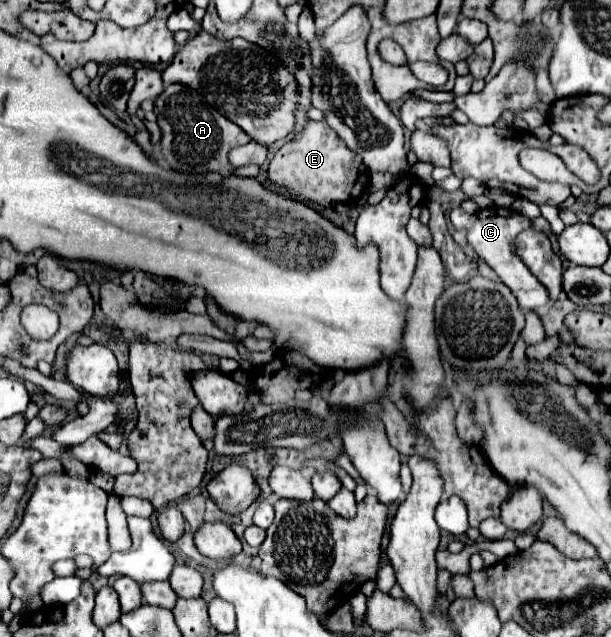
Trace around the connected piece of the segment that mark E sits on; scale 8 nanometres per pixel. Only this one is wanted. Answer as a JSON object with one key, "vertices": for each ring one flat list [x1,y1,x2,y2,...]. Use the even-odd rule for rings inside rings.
{"vertices":[[308,118,300,136,286,142,274,154,268,168,268,182,280,192,288,192,296,202,304,202,314,210,330,210,334,204,358,200,368,188,370,172,360,162,360,156,348,150,326,122]]}

